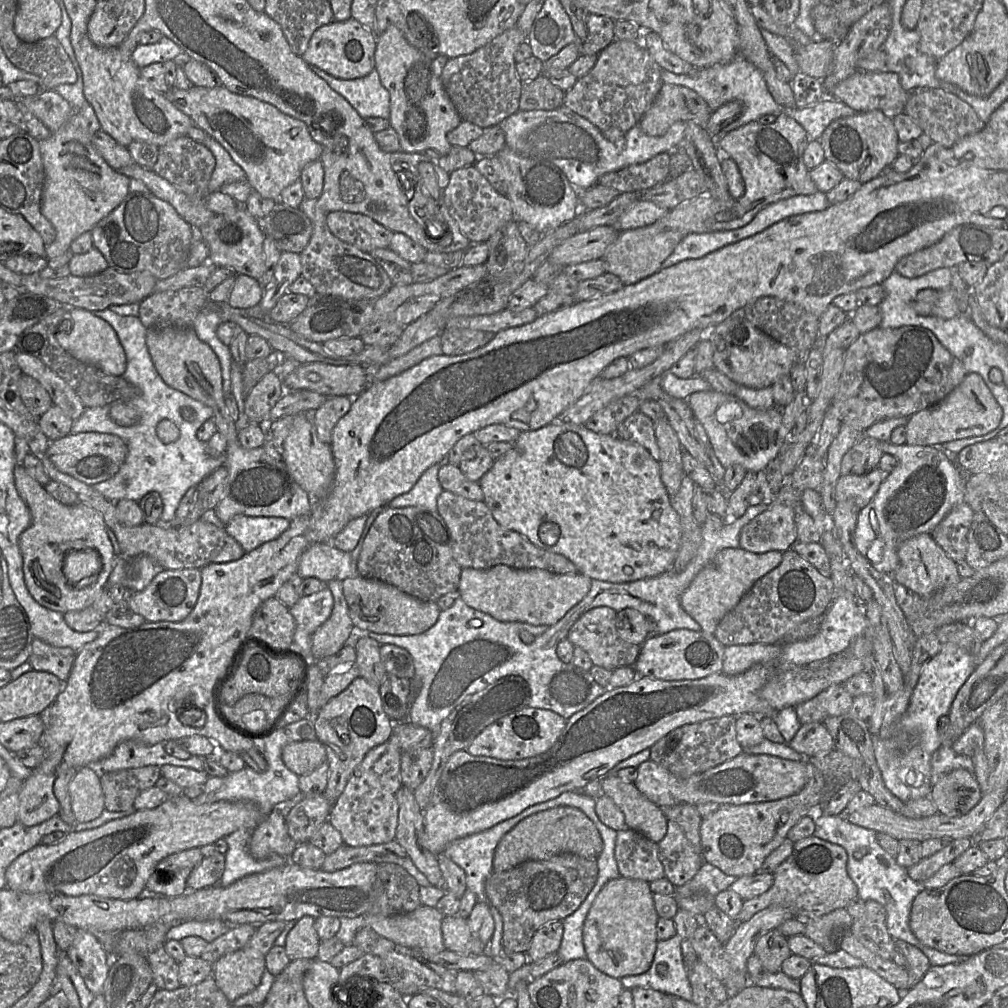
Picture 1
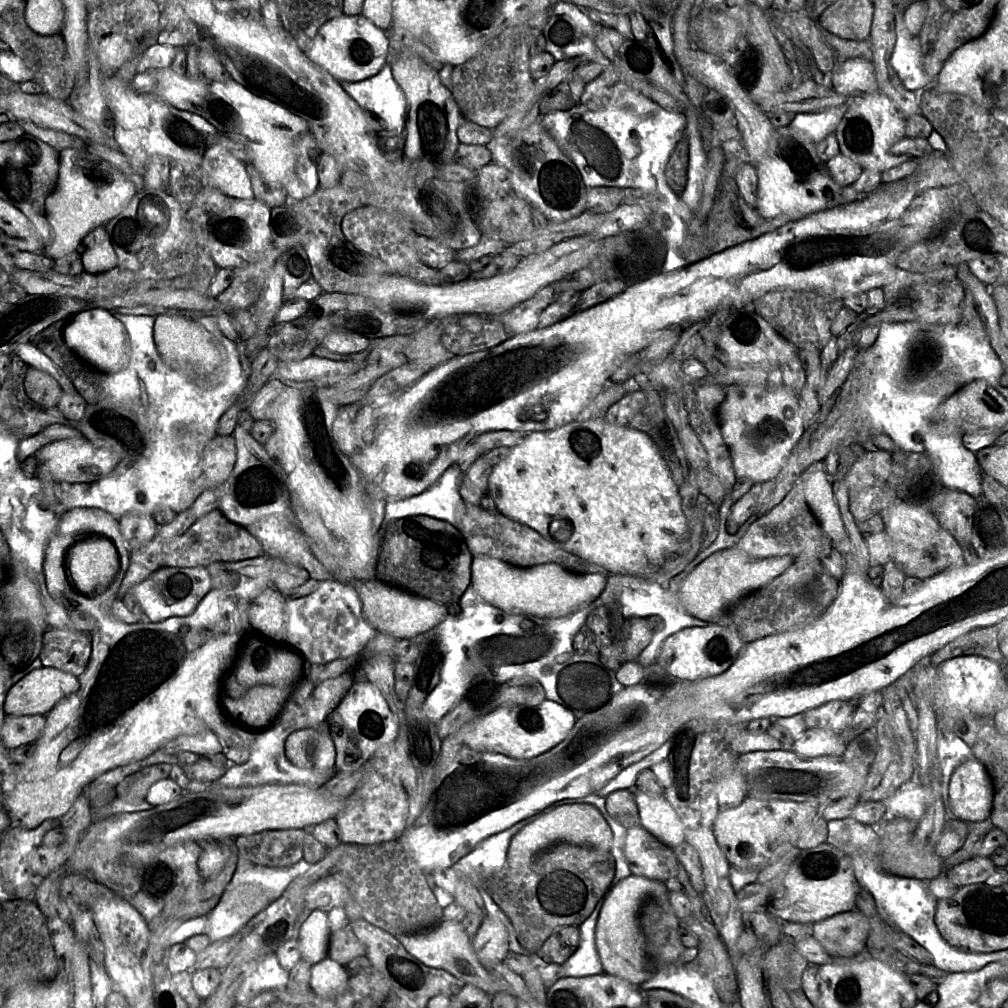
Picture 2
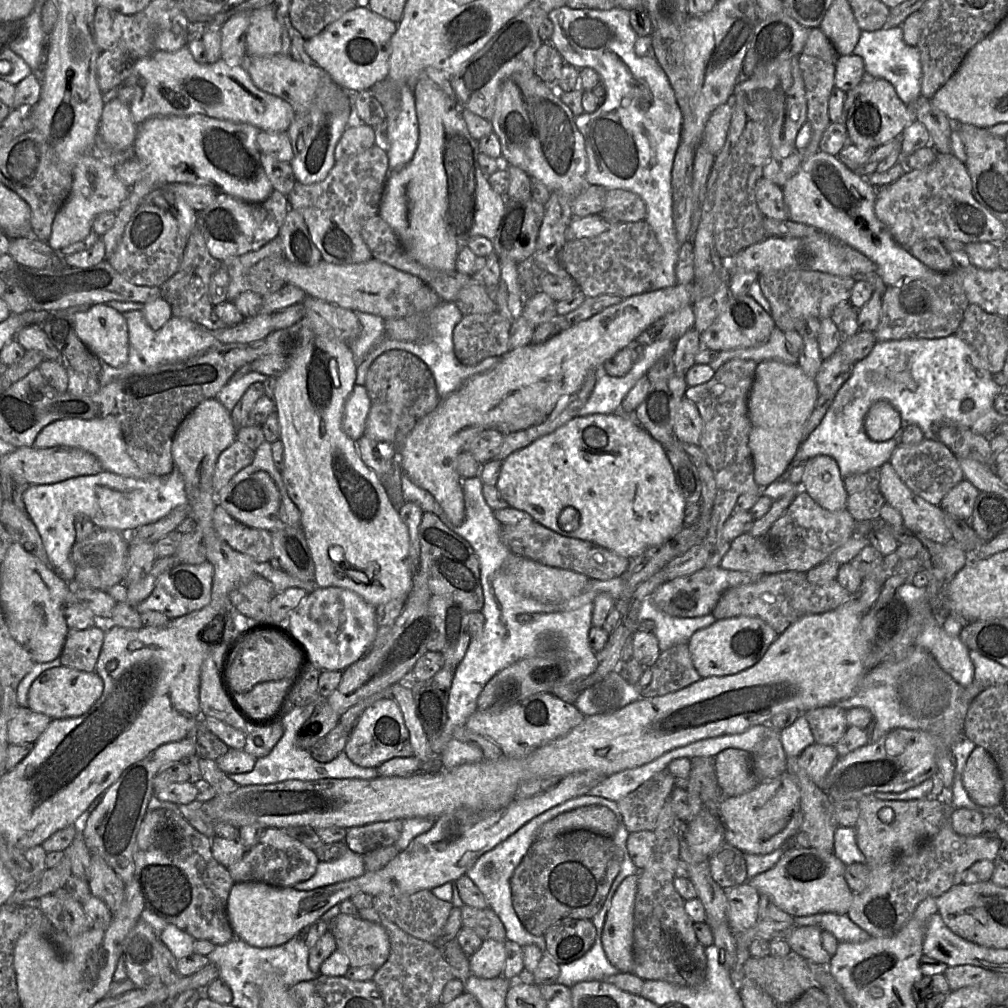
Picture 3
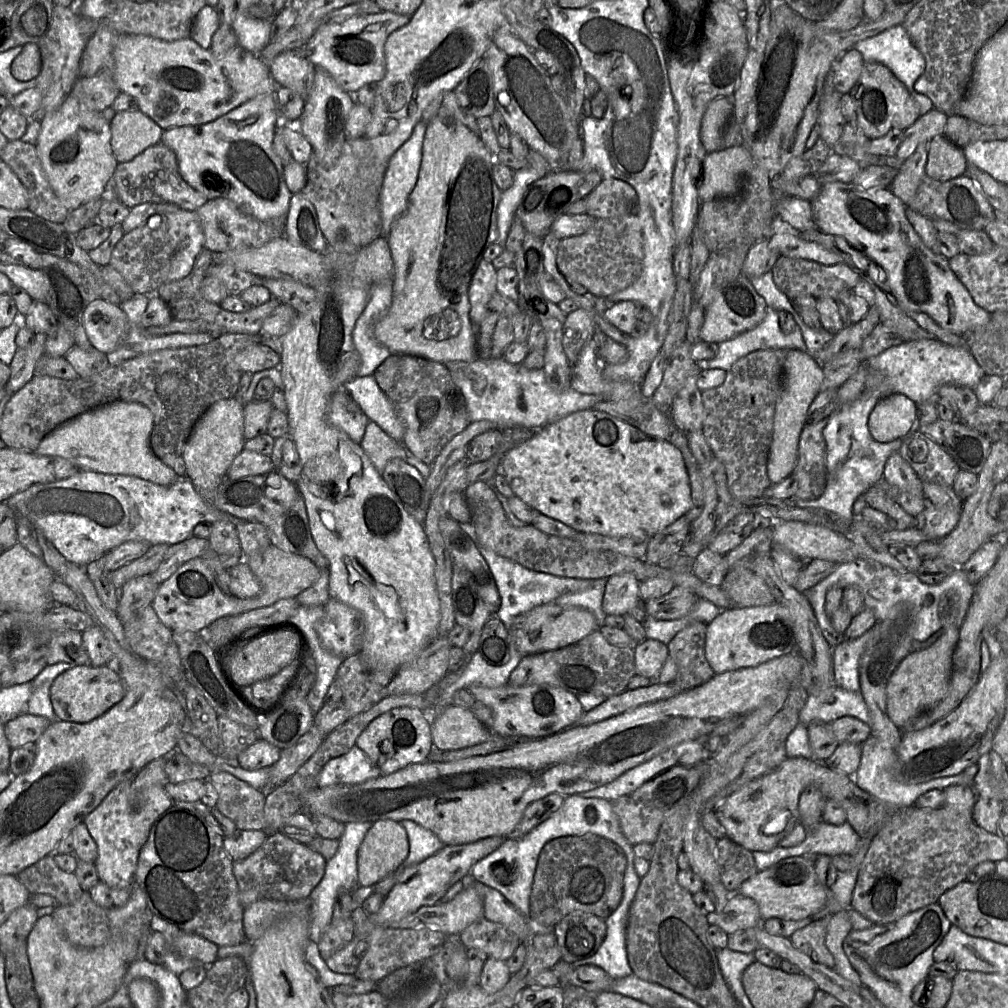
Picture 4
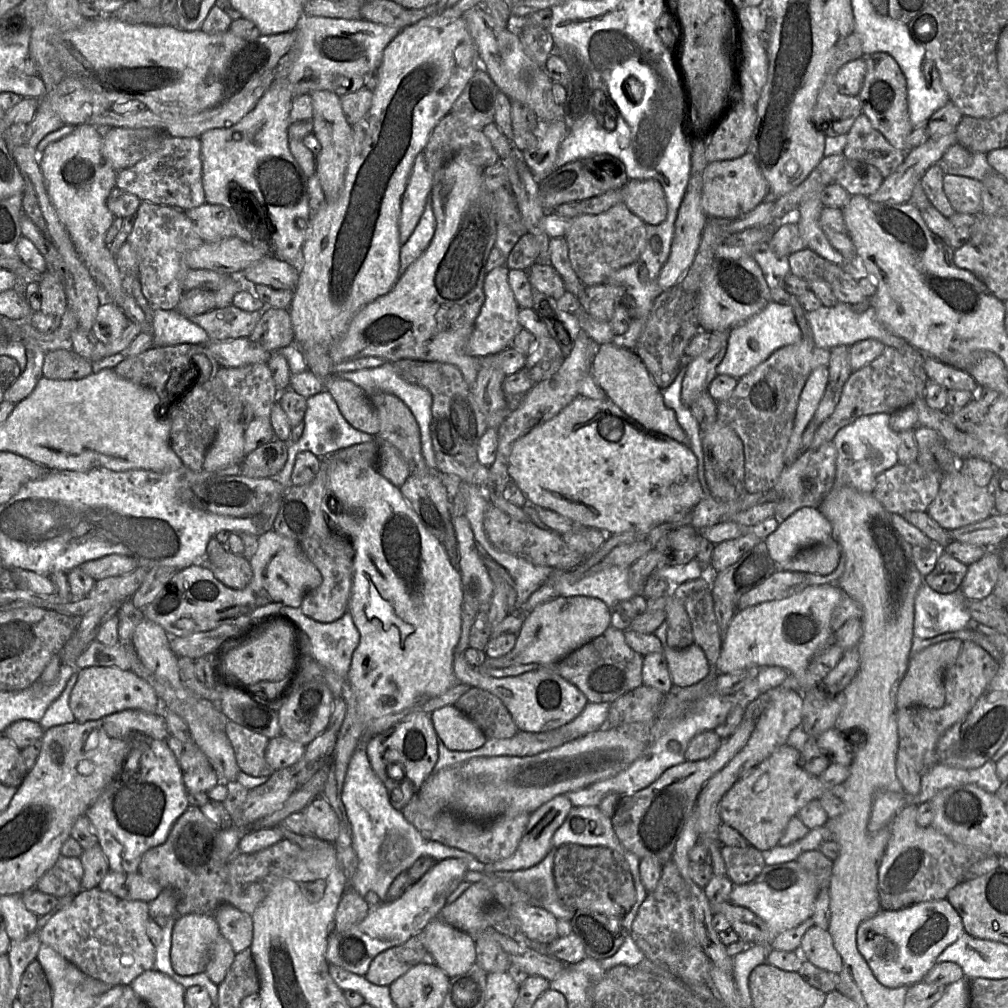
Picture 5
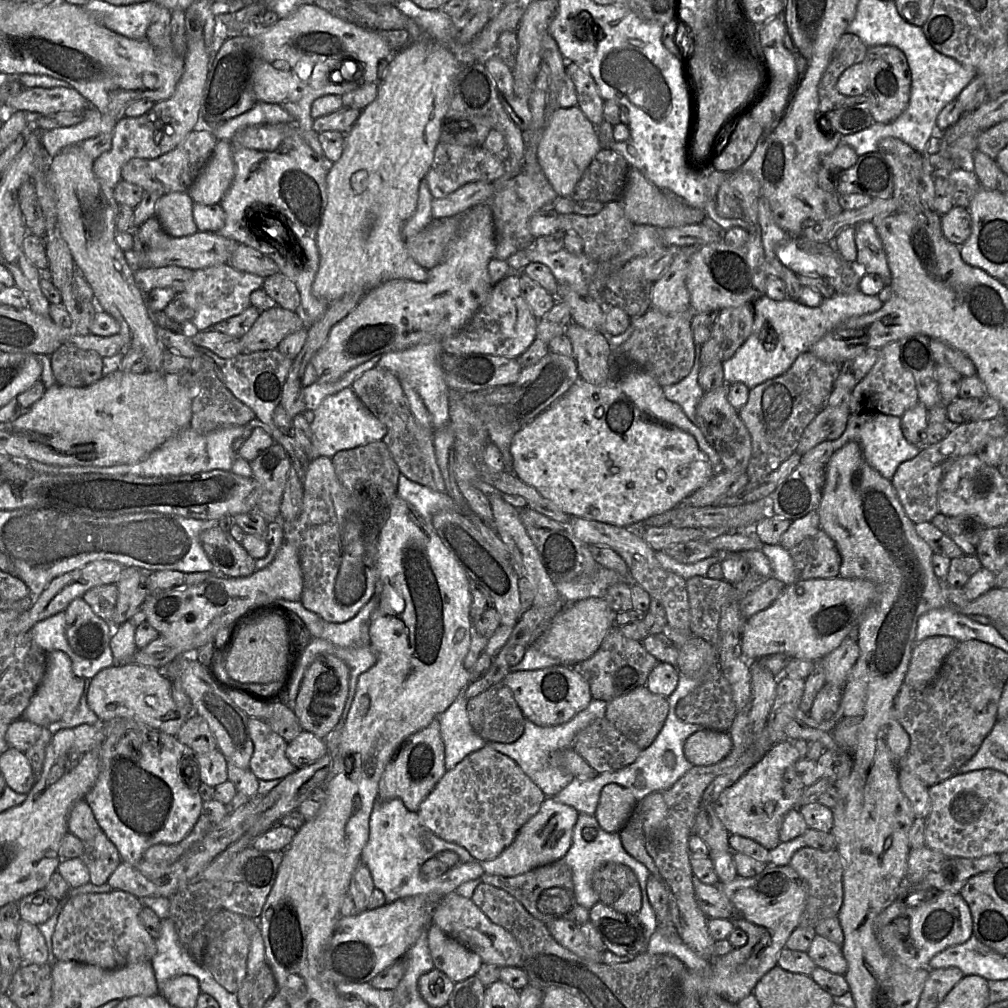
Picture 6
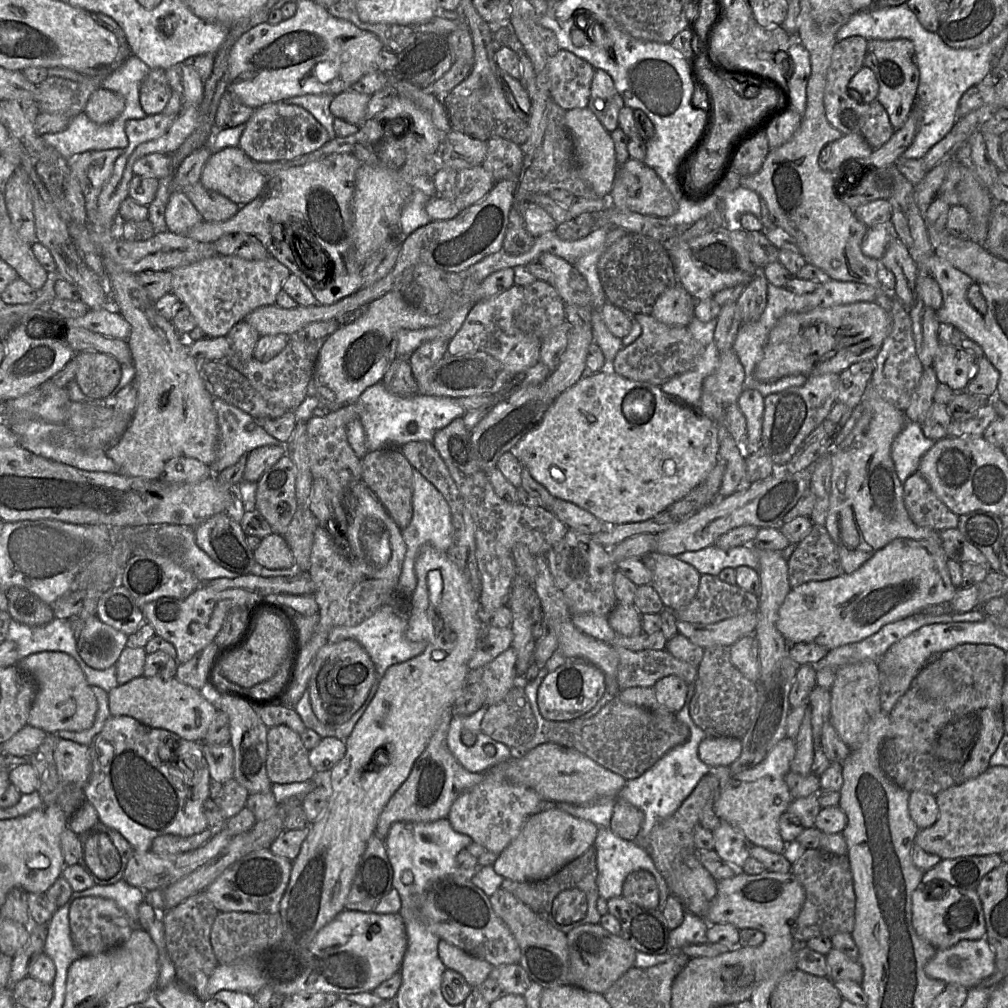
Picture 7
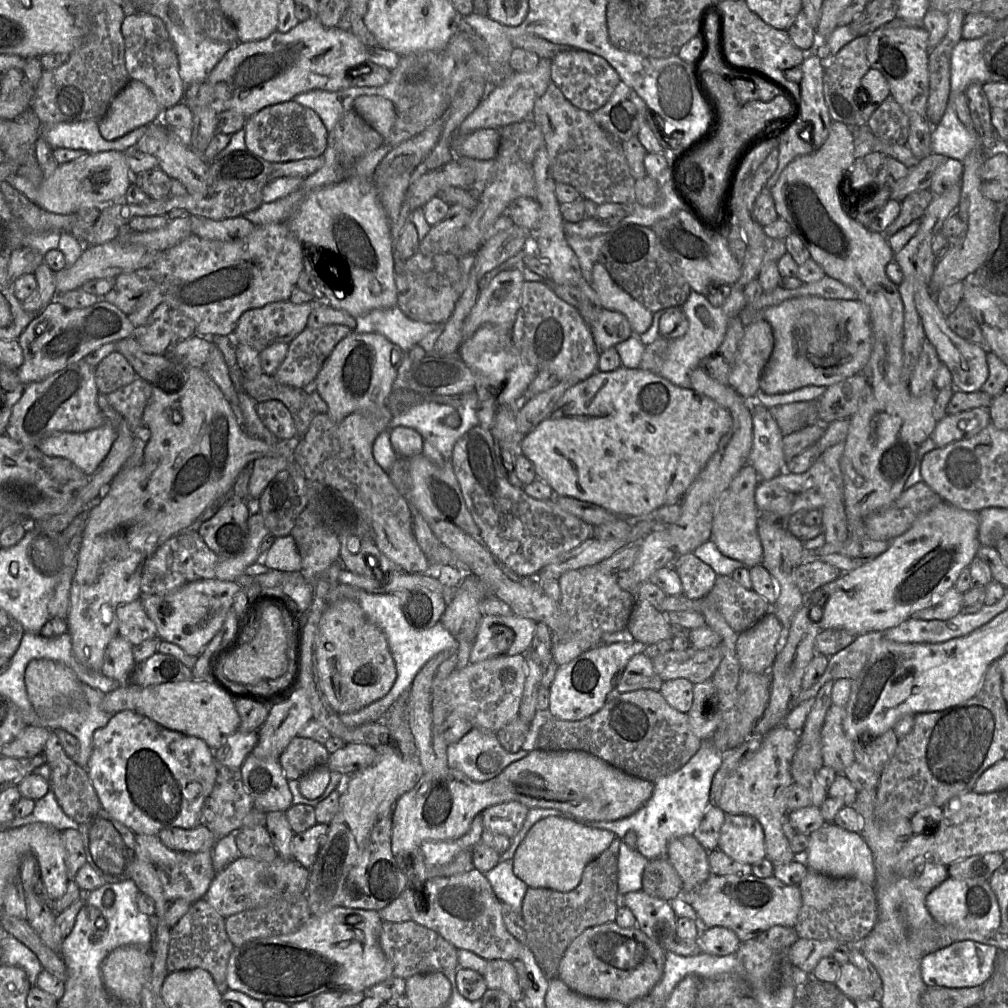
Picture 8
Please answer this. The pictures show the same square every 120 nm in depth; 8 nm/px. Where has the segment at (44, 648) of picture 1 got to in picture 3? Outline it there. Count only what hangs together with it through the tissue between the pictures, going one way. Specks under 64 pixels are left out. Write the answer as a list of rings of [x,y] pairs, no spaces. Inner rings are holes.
[[[94,625],[85,630],[68,630],[59,660],[62,665],[80,671],[95,671],[105,630]]]

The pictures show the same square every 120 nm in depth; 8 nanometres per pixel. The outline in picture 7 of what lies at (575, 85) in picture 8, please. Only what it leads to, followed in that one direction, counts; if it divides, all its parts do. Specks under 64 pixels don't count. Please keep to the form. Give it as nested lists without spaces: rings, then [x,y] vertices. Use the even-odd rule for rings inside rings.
[[[559,49],[548,59],[550,98],[565,110],[587,108],[595,71],[586,60]]]

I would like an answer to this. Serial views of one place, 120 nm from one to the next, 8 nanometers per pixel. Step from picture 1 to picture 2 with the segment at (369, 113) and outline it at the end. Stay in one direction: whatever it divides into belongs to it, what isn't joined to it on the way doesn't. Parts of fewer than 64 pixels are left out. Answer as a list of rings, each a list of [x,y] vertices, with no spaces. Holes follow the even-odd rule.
[[[386,63],[376,75],[366,80],[337,81],[363,110],[371,110],[381,116],[386,129],[404,136],[407,102],[392,76],[390,64]]]

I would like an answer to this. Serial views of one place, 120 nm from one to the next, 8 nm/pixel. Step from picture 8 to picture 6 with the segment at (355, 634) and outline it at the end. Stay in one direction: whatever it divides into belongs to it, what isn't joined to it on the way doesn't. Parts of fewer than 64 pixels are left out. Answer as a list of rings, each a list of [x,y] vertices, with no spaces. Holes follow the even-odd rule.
[[[322,654],[315,658],[304,675],[293,708],[303,731],[325,740],[337,726],[349,695],[349,677],[348,665],[337,656]]]

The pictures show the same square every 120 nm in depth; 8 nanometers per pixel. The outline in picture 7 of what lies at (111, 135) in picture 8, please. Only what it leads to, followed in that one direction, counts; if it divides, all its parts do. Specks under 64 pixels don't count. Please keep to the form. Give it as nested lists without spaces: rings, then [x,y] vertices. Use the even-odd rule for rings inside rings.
[[[99,88],[89,98],[85,113],[97,124],[107,124],[117,119],[125,108],[125,98],[111,90]]]

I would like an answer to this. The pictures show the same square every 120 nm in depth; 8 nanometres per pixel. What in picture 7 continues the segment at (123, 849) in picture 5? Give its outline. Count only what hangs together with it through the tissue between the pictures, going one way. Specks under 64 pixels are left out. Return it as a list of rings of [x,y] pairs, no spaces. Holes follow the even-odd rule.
[[[110,716],[90,745],[91,775],[84,786],[86,801],[93,805],[100,822],[119,832],[132,845],[133,849],[137,851],[149,850],[154,838],[160,835],[174,834],[188,837],[200,833],[209,827],[204,813],[204,802],[209,798],[209,782],[211,780],[208,763],[202,752],[202,745],[199,741],[186,740],[169,730],[153,728],[142,724],[130,716]]]

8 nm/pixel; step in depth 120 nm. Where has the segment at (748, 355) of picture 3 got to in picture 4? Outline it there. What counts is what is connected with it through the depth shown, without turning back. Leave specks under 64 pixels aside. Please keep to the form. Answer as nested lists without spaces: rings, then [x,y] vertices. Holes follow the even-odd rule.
[[[767,306],[766,316],[758,326],[721,342],[717,355],[701,366],[728,371],[738,359],[757,350],[786,349],[804,352],[801,347],[793,345],[793,336],[794,331],[789,334],[782,331],[779,311]]]

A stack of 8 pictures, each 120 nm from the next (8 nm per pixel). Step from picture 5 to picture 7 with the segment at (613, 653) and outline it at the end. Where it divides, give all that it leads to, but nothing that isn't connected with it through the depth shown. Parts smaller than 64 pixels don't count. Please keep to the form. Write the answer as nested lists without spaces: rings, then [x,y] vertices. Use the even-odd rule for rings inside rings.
[[[617,647],[619,657],[617,667],[618,690],[632,687],[653,687],[655,683],[669,675],[682,678],[687,684],[693,683],[698,668],[675,658],[667,650],[644,649],[632,651]]]

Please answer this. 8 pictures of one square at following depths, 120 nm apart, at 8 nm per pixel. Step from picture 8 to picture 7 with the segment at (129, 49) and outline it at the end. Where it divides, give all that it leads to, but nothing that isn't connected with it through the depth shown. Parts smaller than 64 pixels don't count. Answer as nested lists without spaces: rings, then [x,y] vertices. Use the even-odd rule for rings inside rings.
[[[150,69],[139,89],[141,107],[147,115],[162,113],[172,93],[165,69]]]

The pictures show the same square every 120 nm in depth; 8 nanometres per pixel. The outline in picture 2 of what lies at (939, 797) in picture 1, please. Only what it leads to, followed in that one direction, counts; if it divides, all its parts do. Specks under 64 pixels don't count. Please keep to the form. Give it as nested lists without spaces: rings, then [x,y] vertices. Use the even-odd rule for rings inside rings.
[[[972,757],[954,769],[948,786],[950,815],[965,822],[981,821],[990,816],[994,786],[985,766]]]

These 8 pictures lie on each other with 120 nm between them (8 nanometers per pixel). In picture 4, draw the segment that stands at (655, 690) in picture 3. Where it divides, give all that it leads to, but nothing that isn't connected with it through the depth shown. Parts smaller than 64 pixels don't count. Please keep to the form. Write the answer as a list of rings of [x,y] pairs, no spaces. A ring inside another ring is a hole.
[[[693,622],[667,644],[668,655],[677,665],[677,674],[670,685],[688,690],[707,682],[715,675],[705,657],[707,625]]]

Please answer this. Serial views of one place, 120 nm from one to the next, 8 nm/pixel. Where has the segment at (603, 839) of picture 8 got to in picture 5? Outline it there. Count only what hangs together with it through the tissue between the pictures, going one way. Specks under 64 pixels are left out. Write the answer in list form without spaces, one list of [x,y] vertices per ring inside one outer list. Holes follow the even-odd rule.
[[[566,795],[549,800],[530,814],[529,821],[515,852],[493,863],[484,864],[488,873],[511,872],[540,863],[552,848],[552,838],[569,814],[572,803]]]

